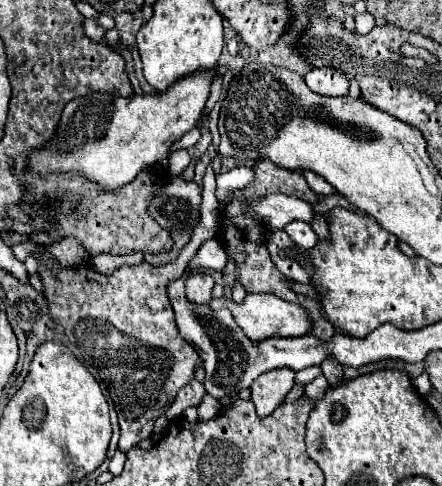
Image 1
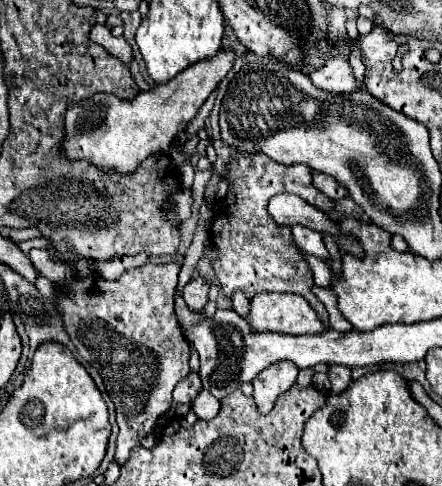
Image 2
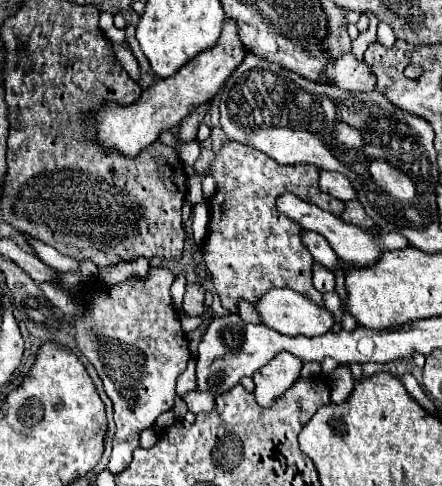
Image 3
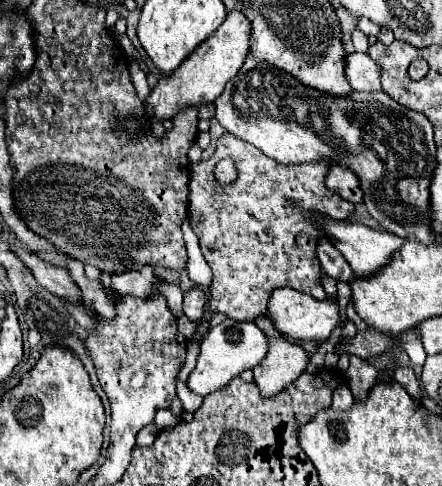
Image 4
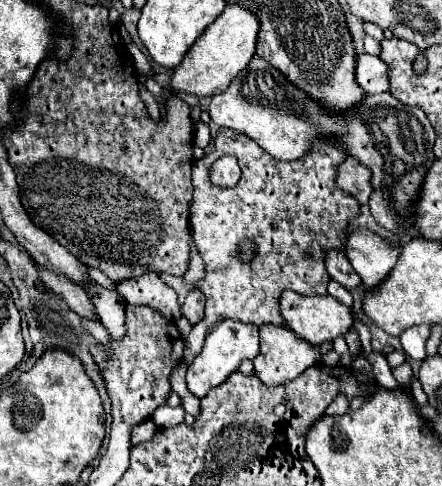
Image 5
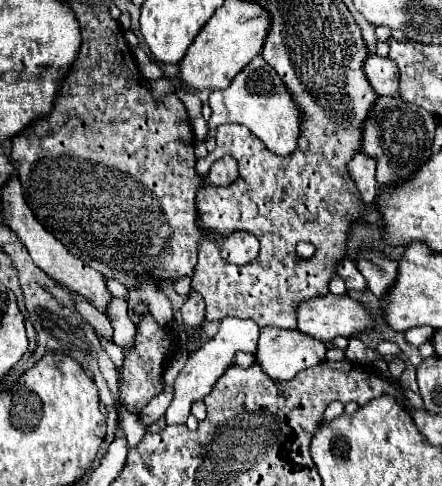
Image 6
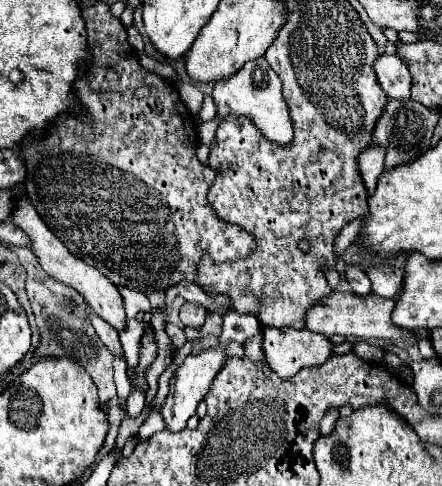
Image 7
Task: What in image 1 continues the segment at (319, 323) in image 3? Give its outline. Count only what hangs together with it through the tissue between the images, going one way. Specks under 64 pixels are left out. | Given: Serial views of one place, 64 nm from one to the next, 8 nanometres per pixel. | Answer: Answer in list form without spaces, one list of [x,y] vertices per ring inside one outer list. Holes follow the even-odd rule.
[[[246,294],[244,302],[240,302],[240,304],[236,304],[234,300],[226,300],[226,298],[214,298],[210,302],[210,308],[212,310],[228,308],[232,312],[236,324],[244,330],[244,334],[252,342],[262,342],[268,338],[296,338],[296,336],[304,336],[310,332],[306,312],[298,304],[290,304],[272,294]]]

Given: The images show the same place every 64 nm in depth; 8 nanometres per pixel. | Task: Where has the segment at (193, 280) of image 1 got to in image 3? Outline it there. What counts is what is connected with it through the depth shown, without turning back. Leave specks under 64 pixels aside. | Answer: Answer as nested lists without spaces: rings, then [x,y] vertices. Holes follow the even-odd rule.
[[[200,282],[188,284],[186,294],[184,294],[184,312],[188,316],[200,316],[204,310],[204,294],[206,288]]]

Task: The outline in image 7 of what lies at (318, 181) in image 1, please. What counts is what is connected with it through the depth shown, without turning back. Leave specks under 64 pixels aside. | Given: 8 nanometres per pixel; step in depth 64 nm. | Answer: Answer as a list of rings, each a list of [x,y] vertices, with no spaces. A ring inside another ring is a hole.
[[[370,146],[364,152],[360,152],[358,172],[360,172],[360,178],[366,186],[368,196],[372,196],[376,190],[376,182],[378,182],[378,176],[382,174],[382,166],[384,166],[384,152],[380,152],[380,148]]]

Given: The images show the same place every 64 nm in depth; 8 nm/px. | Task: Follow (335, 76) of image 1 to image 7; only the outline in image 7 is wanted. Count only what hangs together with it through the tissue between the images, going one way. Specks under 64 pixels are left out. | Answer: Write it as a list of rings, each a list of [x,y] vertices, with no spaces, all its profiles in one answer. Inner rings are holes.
[[[382,54],[372,68],[376,72],[380,88],[388,94],[388,98],[398,98],[398,100],[408,98],[410,72],[408,68],[404,68],[404,62],[400,62],[400,58]]]

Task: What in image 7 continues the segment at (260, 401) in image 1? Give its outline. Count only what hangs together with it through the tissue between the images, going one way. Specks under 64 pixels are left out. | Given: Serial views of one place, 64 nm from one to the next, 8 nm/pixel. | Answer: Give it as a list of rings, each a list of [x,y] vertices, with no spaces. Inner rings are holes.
[[[264,328],[264,360],[280,378],[292,378],[306,366],[328,360],[332,344],[326,336],[294,328]]]

